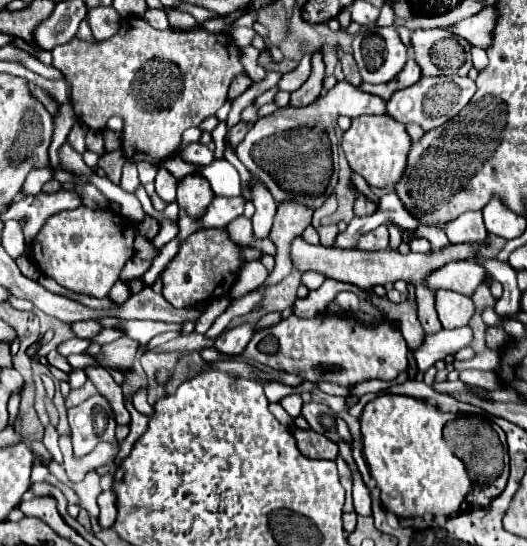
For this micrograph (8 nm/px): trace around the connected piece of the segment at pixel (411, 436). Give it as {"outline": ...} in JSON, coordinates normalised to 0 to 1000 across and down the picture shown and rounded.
{"outline":[[[727,722],[693,744],[685,758],[689,839],[715,883],[719,908],[734,938],[746,938],[753,949],[787,949],[806,941],[860,945],[882,919],[905,930],[924,930],[932,916],[958,897],[966,872],[962,839],[954,868],[924,894],[901,890],[890,879],[882,850],[841,806],[837,788],[852,769],[860,769],[860,758],[833,755],[825,744],[776,725]]]}

